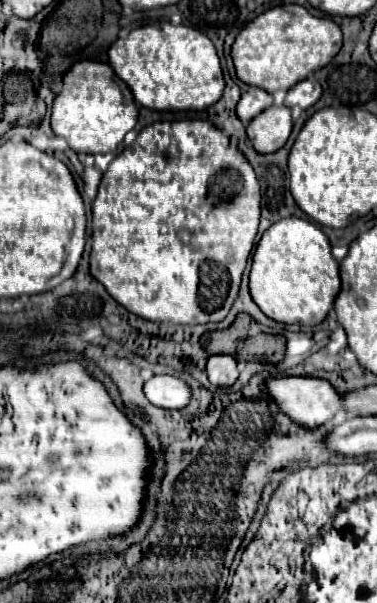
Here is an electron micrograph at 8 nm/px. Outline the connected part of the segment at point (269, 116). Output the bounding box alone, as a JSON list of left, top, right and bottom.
[247,105,291,153]

